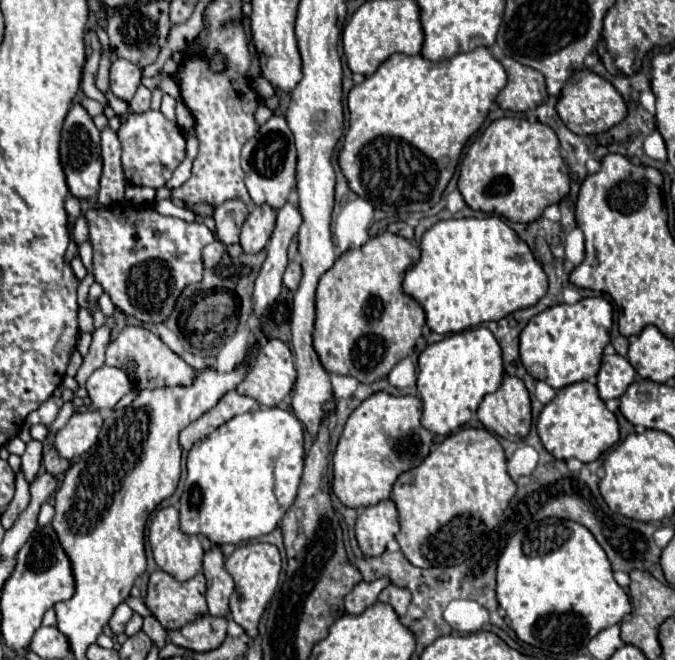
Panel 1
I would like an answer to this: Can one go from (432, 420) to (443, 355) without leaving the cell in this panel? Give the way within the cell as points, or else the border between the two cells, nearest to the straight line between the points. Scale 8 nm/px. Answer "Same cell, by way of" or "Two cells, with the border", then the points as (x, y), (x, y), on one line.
Same cell, by way of (427, 399), (429, 389), (426, 373)

